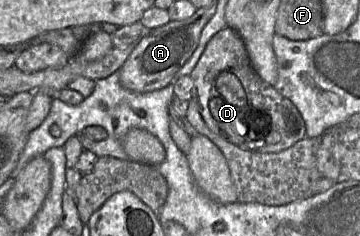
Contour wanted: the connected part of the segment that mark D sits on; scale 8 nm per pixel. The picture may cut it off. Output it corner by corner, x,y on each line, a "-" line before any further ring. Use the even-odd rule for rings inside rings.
226,27
217,32
208,42
189,76
193,80
195,98
204,121
211,131
224,139
249,151
274,153
285,150
306,137
306,125
299,109
255,72
244,41
235,30
-
256,113
263,113
268,117
268,125
264,129
256,126
254,122

